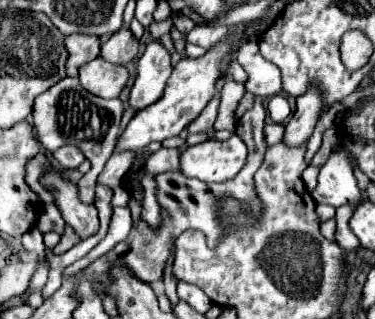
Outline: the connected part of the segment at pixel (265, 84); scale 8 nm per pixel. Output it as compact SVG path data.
M246 41L242 45L242 49L238 53L238 63L248 73L246 91L250 91L258 97L268 97L268 99L274 95L280 95L284 91L280 71L260 55L256 41Z

